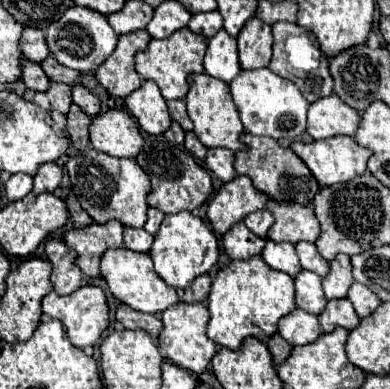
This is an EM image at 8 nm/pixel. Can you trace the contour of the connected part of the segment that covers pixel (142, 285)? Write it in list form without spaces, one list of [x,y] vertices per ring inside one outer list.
[[[108,249],[102,257],[102,275],[112,291],[112,295],[120,301],[126,303],[128,307],[142,311],[142,313],[162,313],[168,307],[180,303],[180,297],[174,287],[166,285],[154,271],[152,259],[146,253],[134,253],[130,249]]]

